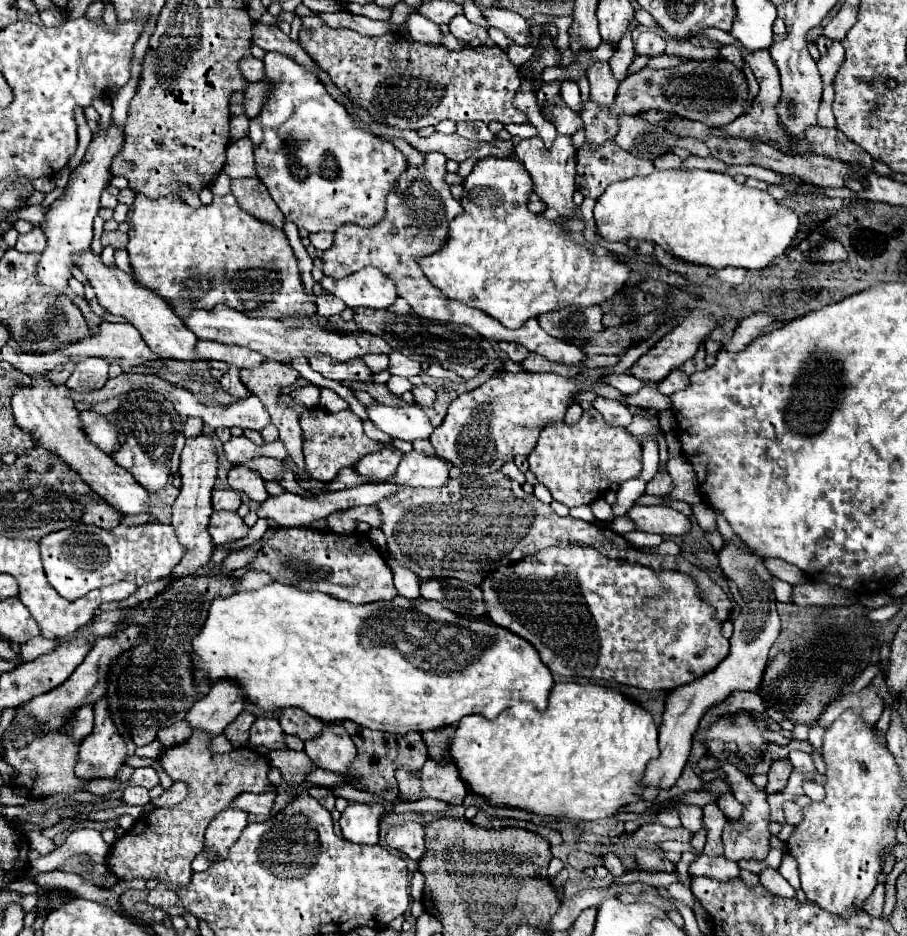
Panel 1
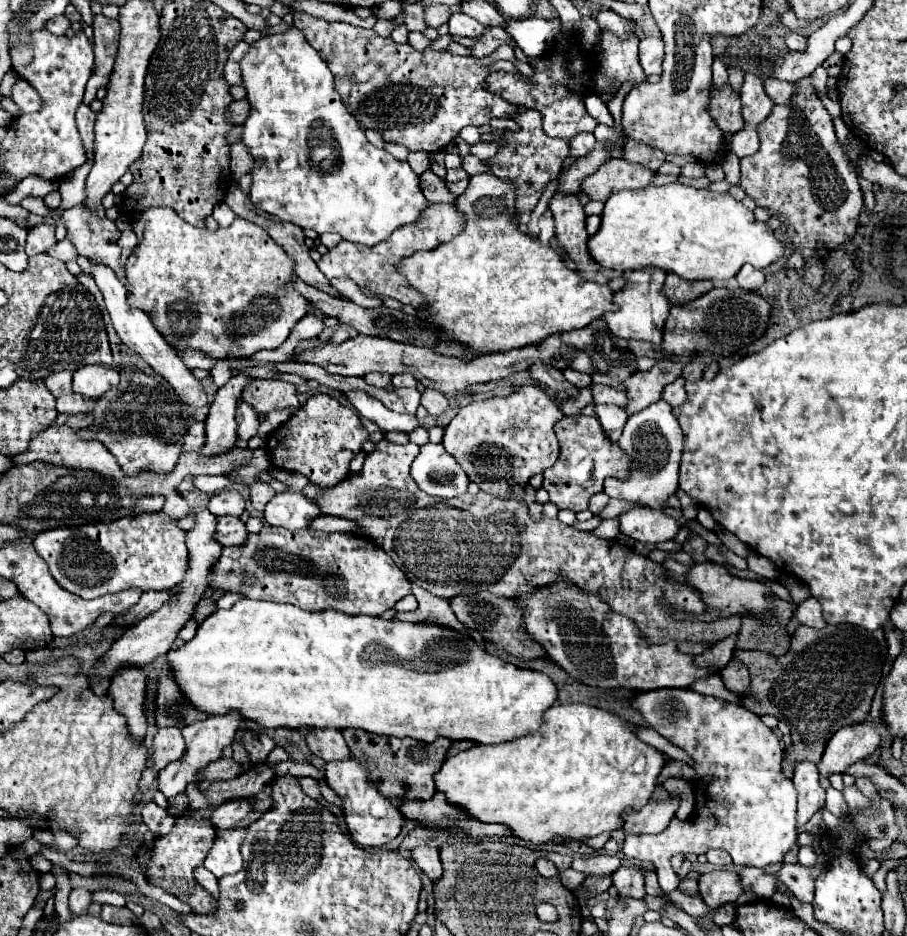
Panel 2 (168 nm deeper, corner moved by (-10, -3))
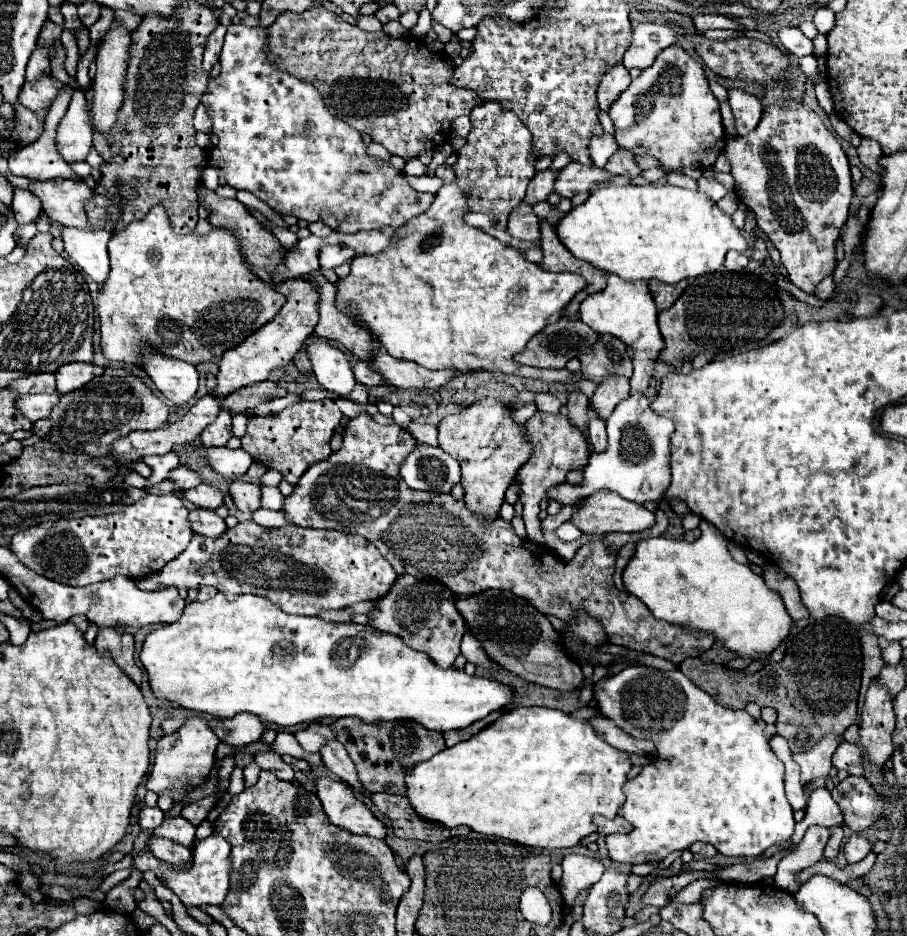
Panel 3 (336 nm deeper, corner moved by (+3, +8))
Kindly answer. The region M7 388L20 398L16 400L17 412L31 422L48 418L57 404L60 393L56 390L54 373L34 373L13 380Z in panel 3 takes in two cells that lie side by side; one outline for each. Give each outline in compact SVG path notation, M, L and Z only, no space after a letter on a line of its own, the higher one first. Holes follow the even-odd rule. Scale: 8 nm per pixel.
M34 373L19 380L13 380L7 388L20 396L28 394L53 394L56 390L54 373Z
M60 393L53 394L28 394L20 396L16 400L17 412L22 413L24 418L31 422L48 418L51 409L55 407Z

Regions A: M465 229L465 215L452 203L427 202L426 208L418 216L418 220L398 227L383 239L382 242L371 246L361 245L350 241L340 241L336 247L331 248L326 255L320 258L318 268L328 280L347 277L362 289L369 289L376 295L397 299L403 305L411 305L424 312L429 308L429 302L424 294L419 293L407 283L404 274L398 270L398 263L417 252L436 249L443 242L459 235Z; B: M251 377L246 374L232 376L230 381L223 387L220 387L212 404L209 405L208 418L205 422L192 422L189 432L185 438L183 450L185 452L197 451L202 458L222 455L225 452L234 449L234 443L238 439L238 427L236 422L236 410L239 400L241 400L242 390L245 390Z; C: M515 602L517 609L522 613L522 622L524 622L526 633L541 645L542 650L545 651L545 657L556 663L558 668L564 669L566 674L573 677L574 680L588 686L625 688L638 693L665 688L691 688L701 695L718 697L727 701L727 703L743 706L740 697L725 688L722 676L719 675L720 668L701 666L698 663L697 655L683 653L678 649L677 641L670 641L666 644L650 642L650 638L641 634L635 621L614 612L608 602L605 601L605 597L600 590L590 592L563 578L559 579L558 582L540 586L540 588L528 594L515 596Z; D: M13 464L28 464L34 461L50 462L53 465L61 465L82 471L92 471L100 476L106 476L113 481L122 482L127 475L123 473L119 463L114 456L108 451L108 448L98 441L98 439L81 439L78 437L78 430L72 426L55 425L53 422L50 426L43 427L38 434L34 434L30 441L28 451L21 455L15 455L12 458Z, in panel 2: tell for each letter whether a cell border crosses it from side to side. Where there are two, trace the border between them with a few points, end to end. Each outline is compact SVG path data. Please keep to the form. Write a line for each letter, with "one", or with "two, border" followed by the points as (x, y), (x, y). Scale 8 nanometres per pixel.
A: one
B: two, border (205, 422), (204, 442), (196, 450)
C: two, border (718, 673), (714, 672), (704, 678), (698, 678), (690, 687)
D: one

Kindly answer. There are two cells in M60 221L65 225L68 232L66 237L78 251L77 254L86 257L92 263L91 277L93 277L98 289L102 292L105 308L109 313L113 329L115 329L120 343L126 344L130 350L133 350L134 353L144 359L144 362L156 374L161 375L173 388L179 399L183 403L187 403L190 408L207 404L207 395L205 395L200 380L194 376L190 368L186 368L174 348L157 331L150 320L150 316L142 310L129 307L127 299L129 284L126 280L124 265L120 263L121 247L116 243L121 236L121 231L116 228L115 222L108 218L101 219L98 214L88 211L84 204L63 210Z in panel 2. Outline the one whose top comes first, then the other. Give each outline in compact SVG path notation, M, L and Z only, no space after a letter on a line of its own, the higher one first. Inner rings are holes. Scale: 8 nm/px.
M84 204L63 210L63 212L61 212L60 221L65 225L68 232L66 237L72 242L76 251L78 251L78 255L86 257L92 264L103 265L103 267L112 269L112 271L116 272L116 276L121 280L124 287L129 289L124 265L120 263L121 247L116 243L121 236L121 231L116 228L114 221L108 218L101 219L98 214L88 211L88 209L84 207Z
M91 265L91 277L93 277L98 289L103 295L105 308L109 313L113 329L119 337L120 343L126 344L130 350L137 353L144 362L149 365L152 370L158 375L161 375L164 380L173 388L175 394L183 403L187 403L190 408L204 406L207 404L207 395L202 388L200 380L198 380L191 372L190 368L186 368L174 351L174 348L167 343L164 336L157 331L154 324L150 320L150 316L144 311L129 307L127 292L121 280L116 276L116 272L103 265Z

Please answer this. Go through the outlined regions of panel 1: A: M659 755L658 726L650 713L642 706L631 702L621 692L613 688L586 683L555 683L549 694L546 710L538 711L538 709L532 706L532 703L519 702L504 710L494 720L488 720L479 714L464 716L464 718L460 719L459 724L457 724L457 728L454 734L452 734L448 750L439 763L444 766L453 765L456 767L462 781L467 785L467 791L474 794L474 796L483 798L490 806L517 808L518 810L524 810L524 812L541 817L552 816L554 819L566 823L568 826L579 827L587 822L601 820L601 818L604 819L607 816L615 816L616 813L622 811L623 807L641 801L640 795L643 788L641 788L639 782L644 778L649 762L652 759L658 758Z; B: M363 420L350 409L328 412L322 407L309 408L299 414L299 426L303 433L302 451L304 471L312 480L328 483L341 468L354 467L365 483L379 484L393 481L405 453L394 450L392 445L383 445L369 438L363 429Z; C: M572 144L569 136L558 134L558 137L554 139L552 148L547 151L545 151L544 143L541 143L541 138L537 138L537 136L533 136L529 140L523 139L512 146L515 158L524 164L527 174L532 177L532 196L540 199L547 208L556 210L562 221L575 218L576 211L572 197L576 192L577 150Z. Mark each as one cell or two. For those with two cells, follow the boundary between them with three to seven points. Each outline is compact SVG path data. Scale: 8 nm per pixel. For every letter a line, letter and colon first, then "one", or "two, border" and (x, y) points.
A: one
B: two, border (383, 447), (364, 455), (354, 466)
C: one

